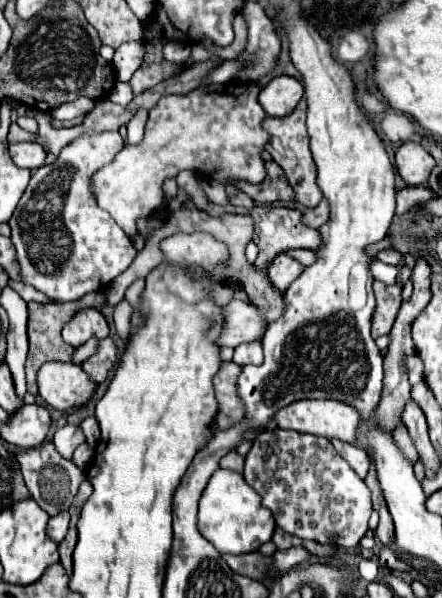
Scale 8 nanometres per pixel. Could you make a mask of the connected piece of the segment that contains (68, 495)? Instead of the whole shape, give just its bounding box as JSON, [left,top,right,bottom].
[18,443,86,515]

